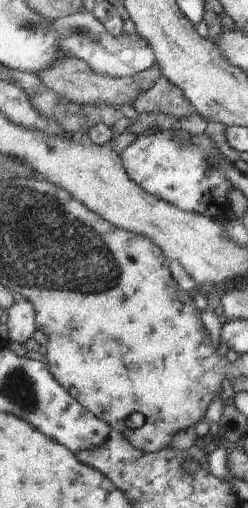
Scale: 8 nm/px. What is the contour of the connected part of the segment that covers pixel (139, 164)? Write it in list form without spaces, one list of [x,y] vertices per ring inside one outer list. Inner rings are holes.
[[[150,131],[146,135],[136,135],[136,141],[120,151],[120,159],[126,175],[150,195],[168,201],[186,213],[198,213],[210,219],[214,219],[216,215],[226,215],[228,213],[226,191],[232,185],[222,177],[220,171],[214,171],[208,165],[208,159],[202,155],[202,151],[214,153],[218,149],[206,135],[194,135],[192,145],[198,149],[176,145],[170,131],[164,133]]]

